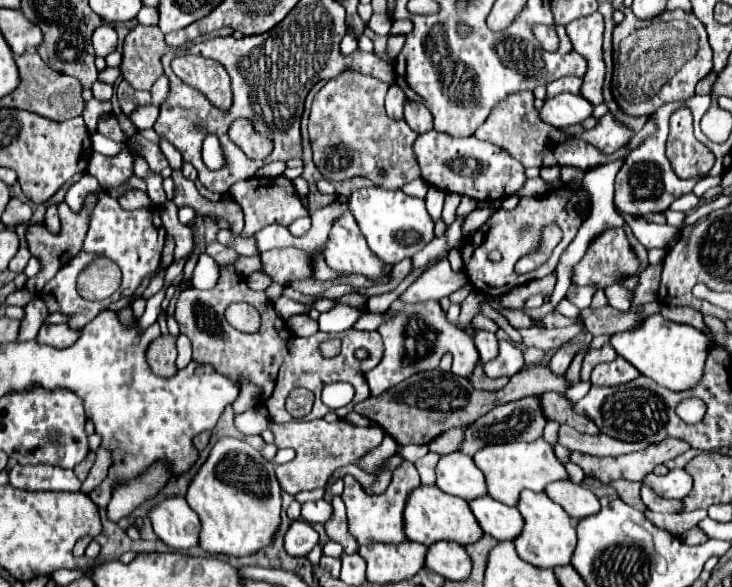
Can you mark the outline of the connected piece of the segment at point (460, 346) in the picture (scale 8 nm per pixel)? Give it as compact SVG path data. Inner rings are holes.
M394 301L390 305L392 311L398 311L398 315L380 325L378 333L384 339L384 359L380 361L378 367L374 367L372 371L366 373L366 381L370 385L372 395L380 395L386 389L398 385L400 381L408 379L410 375L418 373L418 371L430 371L436 369L442 355L446 351L450 351L454 355L454 363L452 363L452 373L456 373L458 377L470 377L470 373L474 373L476 365L480 363L478 357L478 349L474 349L474 341L470 341L470 335L466 335L462 329L458 329L458 325L448 323L448 319L444 317L440 303L436 301L428 301L428 303L416 303L416 305L408 305L408 303L400 303Z

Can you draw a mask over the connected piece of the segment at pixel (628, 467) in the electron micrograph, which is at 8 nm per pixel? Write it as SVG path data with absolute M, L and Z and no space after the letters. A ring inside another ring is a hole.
M668 437L666 441L652 443L642 451L618 455L618 457L590 457L586 453L570 453L570 461L580 465L586 475L594 473L594 477L600 477L600 481L610 483L614 479L626 477L630 481L642 481L652 469L660 463L666 463L684 451L688 451L690 445L686 441L678 441L676 437Z

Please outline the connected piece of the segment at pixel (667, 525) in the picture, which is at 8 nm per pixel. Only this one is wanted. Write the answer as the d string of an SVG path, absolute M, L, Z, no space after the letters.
M696 509L696 511L690 511L690 513L678 513L678 515L646 511L646 517L656 527L664 527L666 531L670 531L670 533L674 533L674 535L680 537L682 533L686 533L692 527L696 527L704 519L704 509Z

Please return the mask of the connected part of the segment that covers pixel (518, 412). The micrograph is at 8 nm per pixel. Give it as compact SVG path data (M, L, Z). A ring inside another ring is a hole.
M538 395L524 397L524 399L514 401L514 403L494 407L492 411L488 411L480 419L476 419L470 427L466 427L464 439L462 439L462 445L458 445L458 451L472 457L478 449L482 449L486 445L510 443L510 441L534 441L534 439L542 437L544 425L546 425L544 409L542 409L542 403L538 401Z

